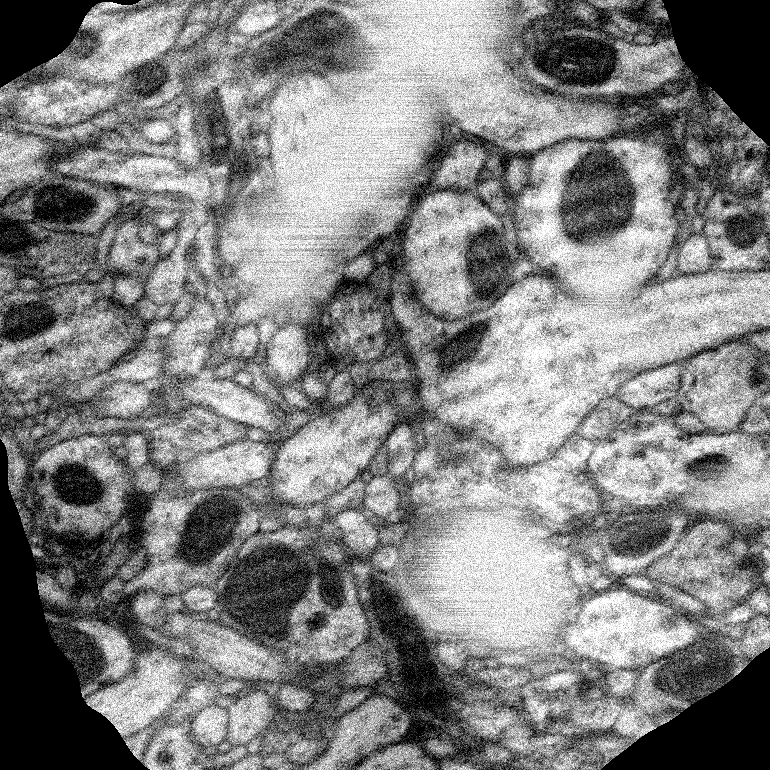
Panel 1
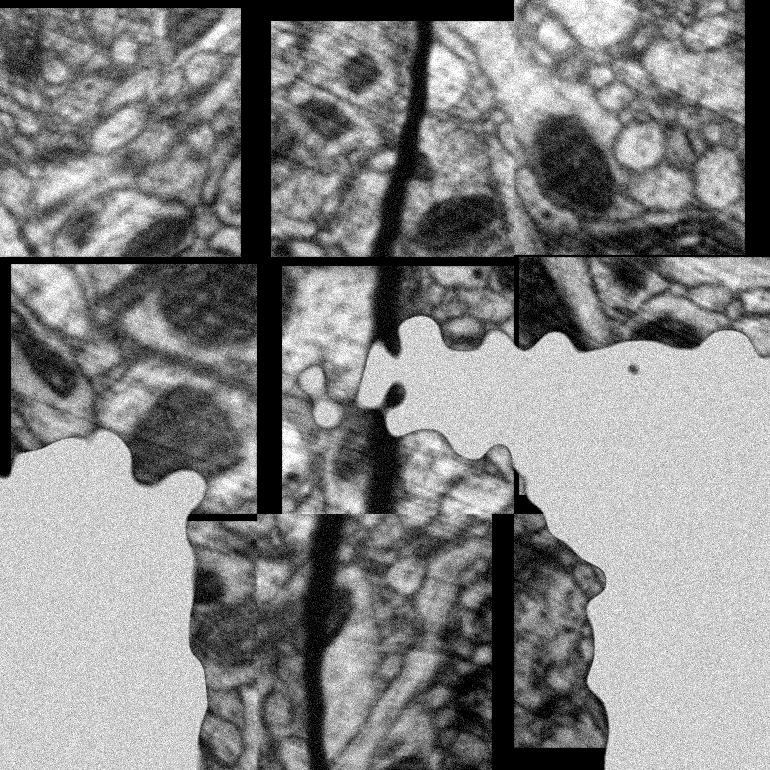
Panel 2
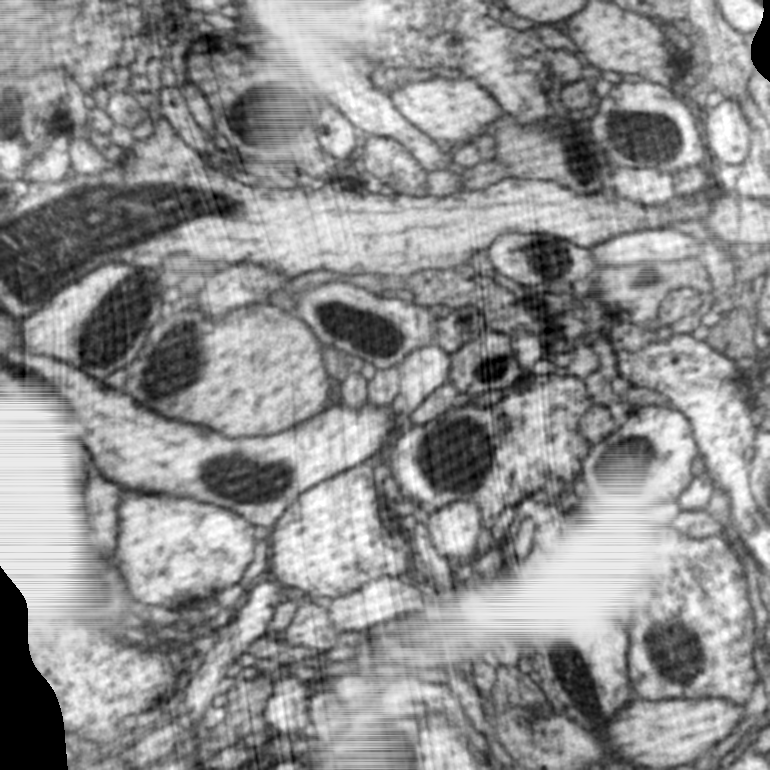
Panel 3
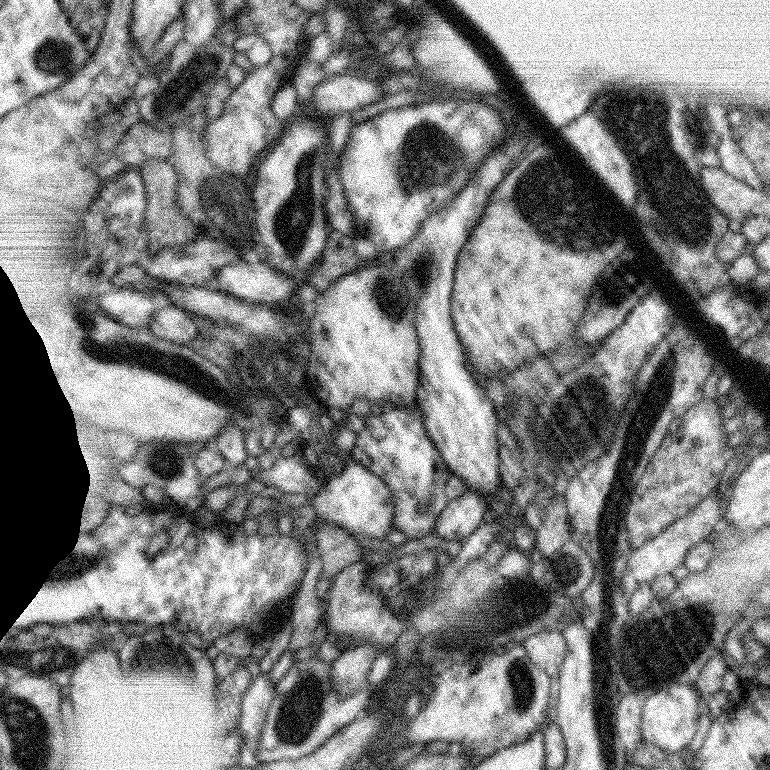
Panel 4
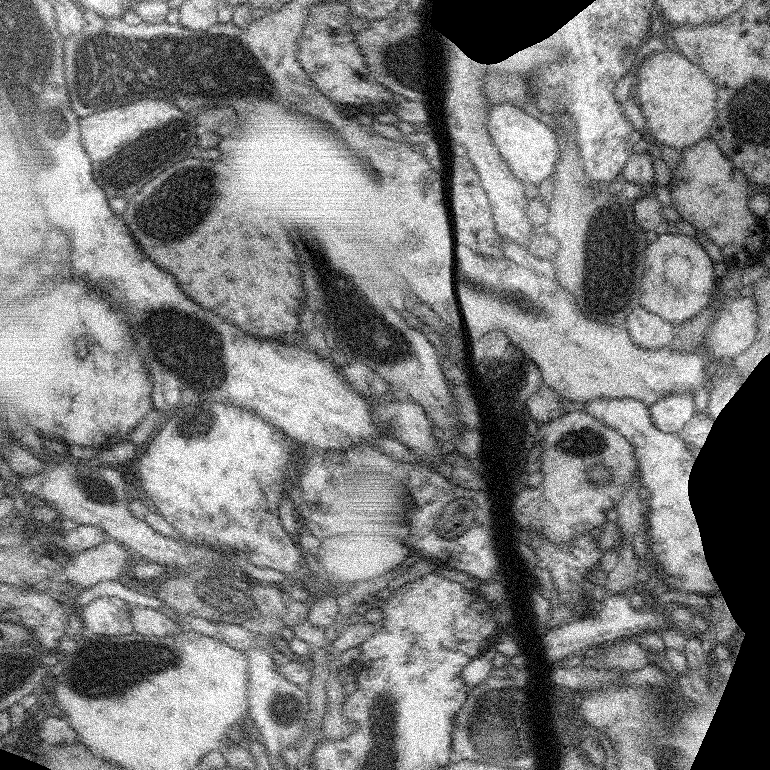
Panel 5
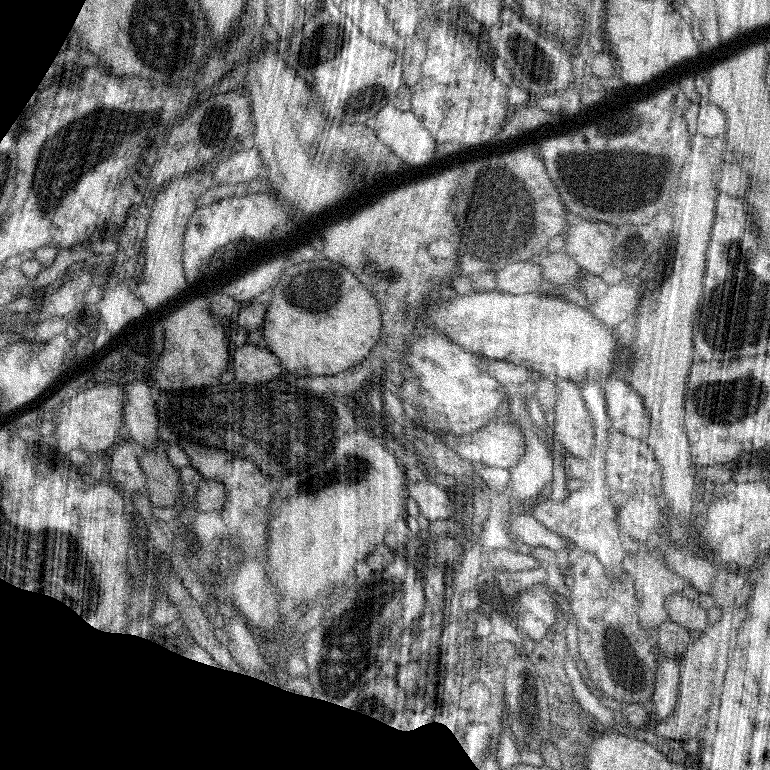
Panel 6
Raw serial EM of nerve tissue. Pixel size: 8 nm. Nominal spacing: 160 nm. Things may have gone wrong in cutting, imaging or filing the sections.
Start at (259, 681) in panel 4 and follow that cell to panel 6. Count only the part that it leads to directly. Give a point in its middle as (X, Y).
(528, 529)

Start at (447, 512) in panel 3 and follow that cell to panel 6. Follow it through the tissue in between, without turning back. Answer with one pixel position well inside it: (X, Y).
(499, 446)

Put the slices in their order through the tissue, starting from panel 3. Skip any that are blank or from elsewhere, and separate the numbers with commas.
3, 5, 4, 2, 6, 1

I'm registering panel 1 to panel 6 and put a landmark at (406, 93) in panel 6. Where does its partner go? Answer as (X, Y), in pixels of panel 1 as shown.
(682, 408)

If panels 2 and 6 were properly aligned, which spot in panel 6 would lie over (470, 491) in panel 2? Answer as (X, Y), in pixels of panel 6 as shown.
(473, 440)

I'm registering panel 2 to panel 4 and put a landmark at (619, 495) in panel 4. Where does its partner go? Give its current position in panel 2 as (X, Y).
(429, 235)

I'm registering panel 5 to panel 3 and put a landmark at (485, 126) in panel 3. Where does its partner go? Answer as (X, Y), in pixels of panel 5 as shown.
(550, 207)

